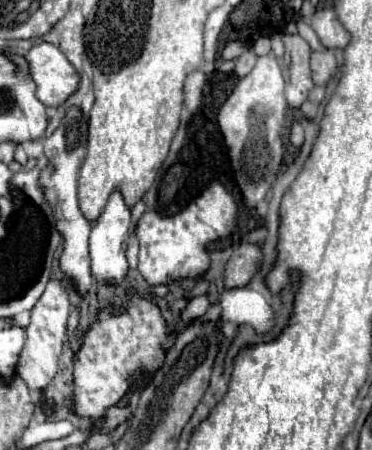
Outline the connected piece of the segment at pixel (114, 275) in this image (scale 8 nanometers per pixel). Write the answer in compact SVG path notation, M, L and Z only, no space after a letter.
M114 190L108 198L108 204L104 206L104 212L100 218L92 224L90 234L90 258L92 258L92 274L100 282L122 282L128 272L128 260L126 260L126 248L130 238L130 226L132 226L132 214L130 206L124 202L122 192Z

